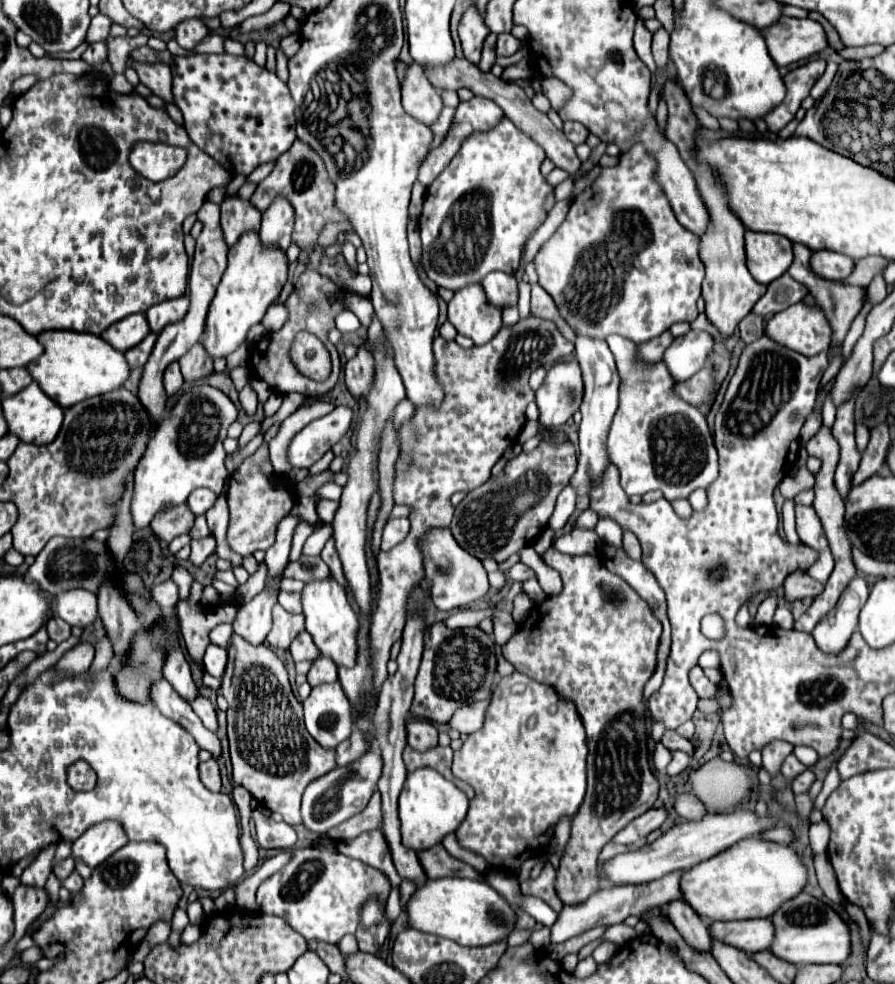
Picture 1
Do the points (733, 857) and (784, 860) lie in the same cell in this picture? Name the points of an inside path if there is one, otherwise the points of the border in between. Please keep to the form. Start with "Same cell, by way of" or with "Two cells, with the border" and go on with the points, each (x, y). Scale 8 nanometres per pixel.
Same cell, by way of (759, 860)

